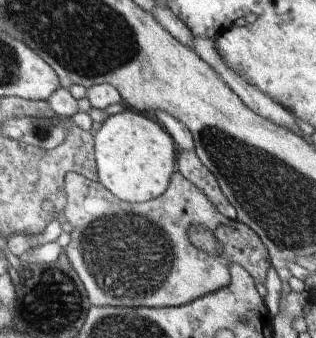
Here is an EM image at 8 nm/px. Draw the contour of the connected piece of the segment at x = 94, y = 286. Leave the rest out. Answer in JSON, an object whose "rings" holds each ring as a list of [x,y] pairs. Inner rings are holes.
{"rings":[[[76,172],[68,173],[68,176],[66,177],[66,192],[67,208],[62,215],[66,217],[68,223],[72,226],[72,231],[70,233],[71,239],[69,244],[66,246],[67,256],[70,263],[72,263],[72,267],[82,280],[92,306],[124,306],[129,308],[140,306],[148,306],[149,308],[183,306],[199,297],[207,296],[209,293],[215,292],[217,289],[226,287],[230,284],[230,277],[226,277],[226,269],[228,269],[228,263],[233,263],[232,239],[236,239],[234,263],[240,264],[244,269],[246,269],[256,282],[265,283],[266,272],[271,266],[271,259],[269,249],[264,245],[264,243],[262,243],[260,237],[258,237],[258,235],[256,235],[256,233],[254,233],[246,224],[239,222],[237,219],[233,220],[220,214],[216,205],[208,199],[207,195],[202,190],[198,189],[194,183],[185,178],[180,172],[176,172],[175,175],[171,177],[170,187],[168,187],[167,191],[164,192],[162,196],[155,197],[154,199],[145,202],[125,202],[119,197],[116,197],[111,191],[108,191],[108,189],[106,189],[99,181],[91,180],[90,178]],[[199,224],[205,226],[207,230],[210,230],[211,233],[214,234],[217,243],[221,246],[221,254],[212,254],[212,257],[210,257],[208,252],[201,250],[193,244],[189,229],[193,226],[198,226]]]}

